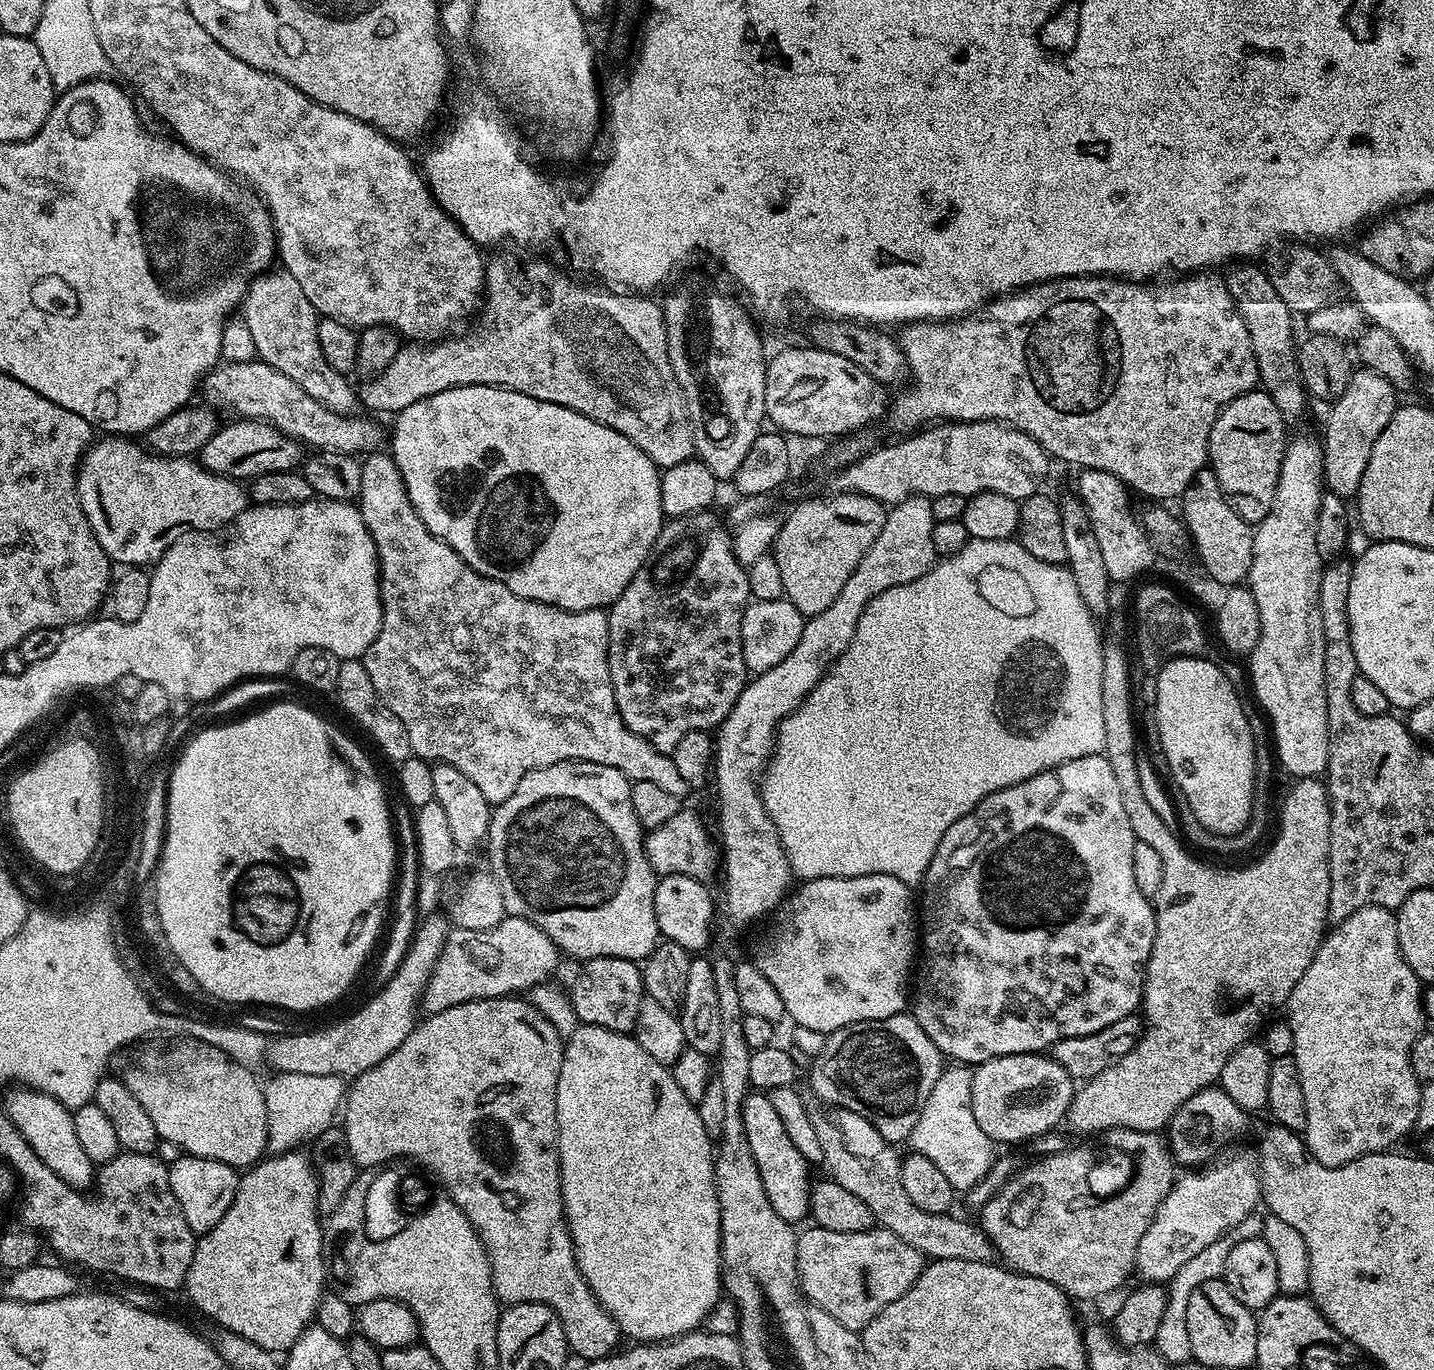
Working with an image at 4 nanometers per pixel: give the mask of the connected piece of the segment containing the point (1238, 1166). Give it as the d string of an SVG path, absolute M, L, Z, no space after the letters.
M1248 1152L1223 1156L1207 1166L1185 1171L1188 1172L1185 1176L1184 1173L1177 1175L1170 1194L1166 1194L1162 1206L1158 1206L1158 1214L1154 1214L1154 1222L1150 1222L1150 1230L1146 1230L1142 1242L1138 1242L1135 1271L1138 1276L1140 1272L1141 1281L1153 1284L1172 1281L1190 1258L1206 1250L1210 1242L1218 1242L1218 1238L1231 1232L1242 1218L1261 1207L1257 1157Z

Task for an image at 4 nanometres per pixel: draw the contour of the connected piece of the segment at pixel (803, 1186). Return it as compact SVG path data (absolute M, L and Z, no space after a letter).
M752 1090L744 1097L742 1122L746 1126L746 1138L750 1138L750 1150L754 1154L754 1162L758 1166L758 1174L762 1174L762 1186L766 1186L766 1198L770 1198L770 1206L778 1214L778 1218L789 1222L797 1222L809 1215L808 1193L812 1191L813 1181L808 1180L810 1165L802 1154L798 1154L794 1142L786 1138L786 1126L778 1118L774 1106L770 1106L770 1098L763 1091Z

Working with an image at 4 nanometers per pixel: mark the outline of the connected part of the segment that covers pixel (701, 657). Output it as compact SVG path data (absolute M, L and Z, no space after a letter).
M705 510L689 516L671 517L660 529L648 555L647 566L640 568L638 574L634 574L630 586L626 586L626 590L622 590L622 594L607 609L608 665L610 682L614 686L614 698L618 702L618 714L622 714L622 722L631 732L638 734L646 742L650 742L650 746L665 754L672 753L674 746L678 746L678 738L686 738L686 734L719 729L721 722L730 714L730 710L734 710L738 694L742 694L745 684L750 679L748 667L742 658L742 614L750 603L748 570L736 560L729 529L724 529L725 521L723 519L720 521L714 513L715 511Z

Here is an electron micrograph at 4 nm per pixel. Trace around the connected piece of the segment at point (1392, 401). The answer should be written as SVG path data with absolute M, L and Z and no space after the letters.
M1367 370L1353 371L1346 390L1331 405L1324 420L1324 483L1323 487L1335 496L1355 497L1362 486L1362 474L1366 474L1366 462L1370 462L1370 450L1378 442L1378 434L1386 430L1386 422L1398 407L1397 389L1382 374Z

